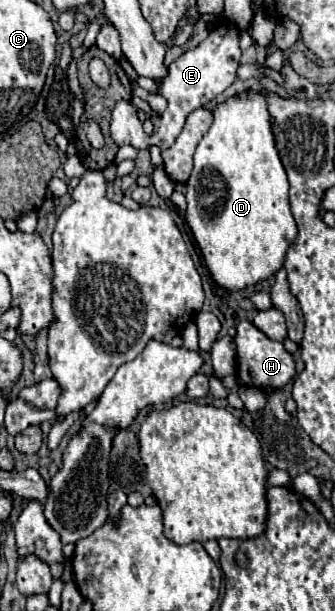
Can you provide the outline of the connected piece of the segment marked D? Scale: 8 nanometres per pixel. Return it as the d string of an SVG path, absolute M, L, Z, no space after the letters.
M240 91L232 97L218 101L212 109L212 125L202 137L194 153L194 169L188 179L188 209L186 221L192 235L204 255L204 261L212 273L212 279L224 289L244 289L276 273L288 247L296 239L296 223L290 213L288 203L288 177L280 161L274 133L272 117L268 113L266 97L258 91Z

